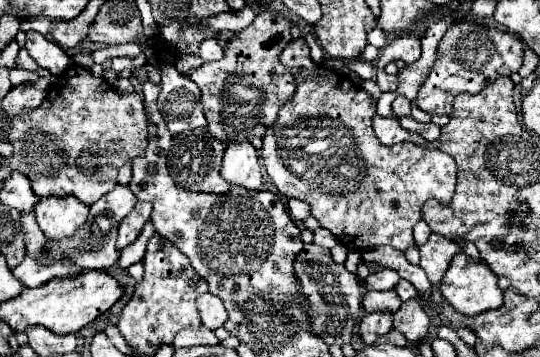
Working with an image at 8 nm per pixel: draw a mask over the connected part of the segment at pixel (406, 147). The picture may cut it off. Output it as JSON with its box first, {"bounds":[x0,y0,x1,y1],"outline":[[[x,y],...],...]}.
{"bounds":[261,39,457,251],"outline":[[[305,39],[291,41],[285,51],[281,51],[279,61],[293,73],[297,91],[291,103],[287,101],[281,107],[275,127],[269,129],[263,139],[261,155],[271,181],[283,197],[307,201],[321,227],[329,229],[341,243],[347,243],[347,249],[355,247],[357,251],[367,251],[379,245],[391,245],[405,251],[413,245],[413,227],[421,219],[423,203],[427,199],[451,203],[457,179],[457,165],[453,157],[441,149],[425,149],[415,143],[397,143],[391,147],[383,145],[373,131],[375,103],[349,77],[335,71],[329,73],[323,65],[313,63]]]}

